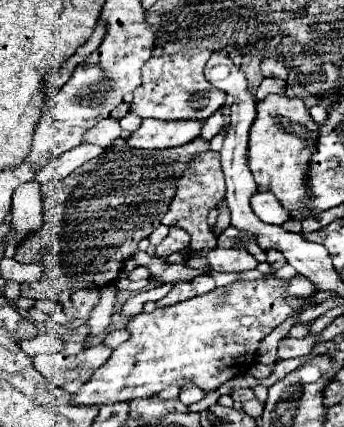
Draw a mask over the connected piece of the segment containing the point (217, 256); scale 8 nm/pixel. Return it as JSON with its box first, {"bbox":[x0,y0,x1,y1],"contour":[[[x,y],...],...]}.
{"bbox":[207,248,257,272],"contour":[[[215,248],[207,254],[207,260],[211,268],[219,272],[243,272],[247,268],[257,266],[257,260],[247,250],[239,250],[239,248],[231,248],[231,250]]]}

